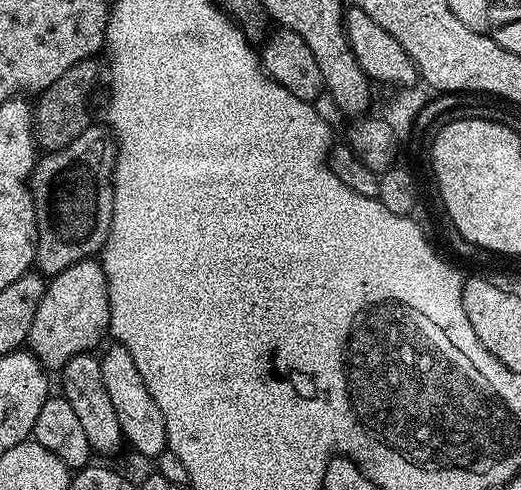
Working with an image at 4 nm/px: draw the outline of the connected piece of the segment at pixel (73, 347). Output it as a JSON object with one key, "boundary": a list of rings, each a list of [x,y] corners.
{"boundary":[[[90,258],[67,266],[58,276],[45,285],[43,302],[35,310],[35,322],[31,322],[31,334],[27,341],[32,352],[47,370],[59,370],[75,354],[93,352],[96,344],[109,332],[109,287],[107,274],[100,259]]]}

